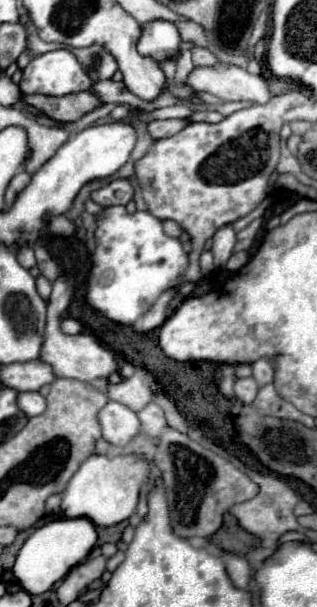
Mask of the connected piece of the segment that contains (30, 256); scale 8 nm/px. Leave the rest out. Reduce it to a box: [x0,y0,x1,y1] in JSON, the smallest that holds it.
[17,244,35,268]

